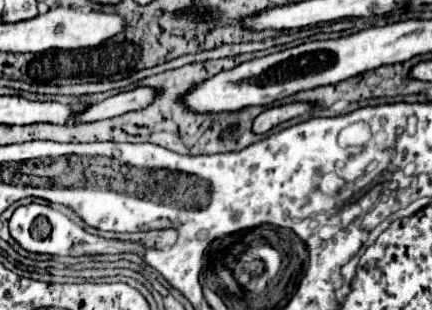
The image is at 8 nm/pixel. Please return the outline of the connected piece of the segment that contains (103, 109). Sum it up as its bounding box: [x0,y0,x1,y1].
[67,87,155,123]

